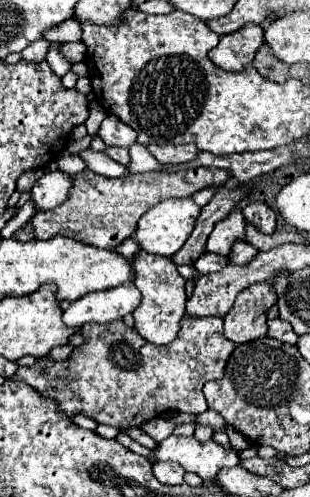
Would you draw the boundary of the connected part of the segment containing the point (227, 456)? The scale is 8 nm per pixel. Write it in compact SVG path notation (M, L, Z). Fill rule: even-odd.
M167 437L153 451L157 461L175 461L185 471L197 473L203 481L213 481L217 473L225 467L237 467L241 457L233 449L225 449L223 445L211 441L197 441L195 437Z

